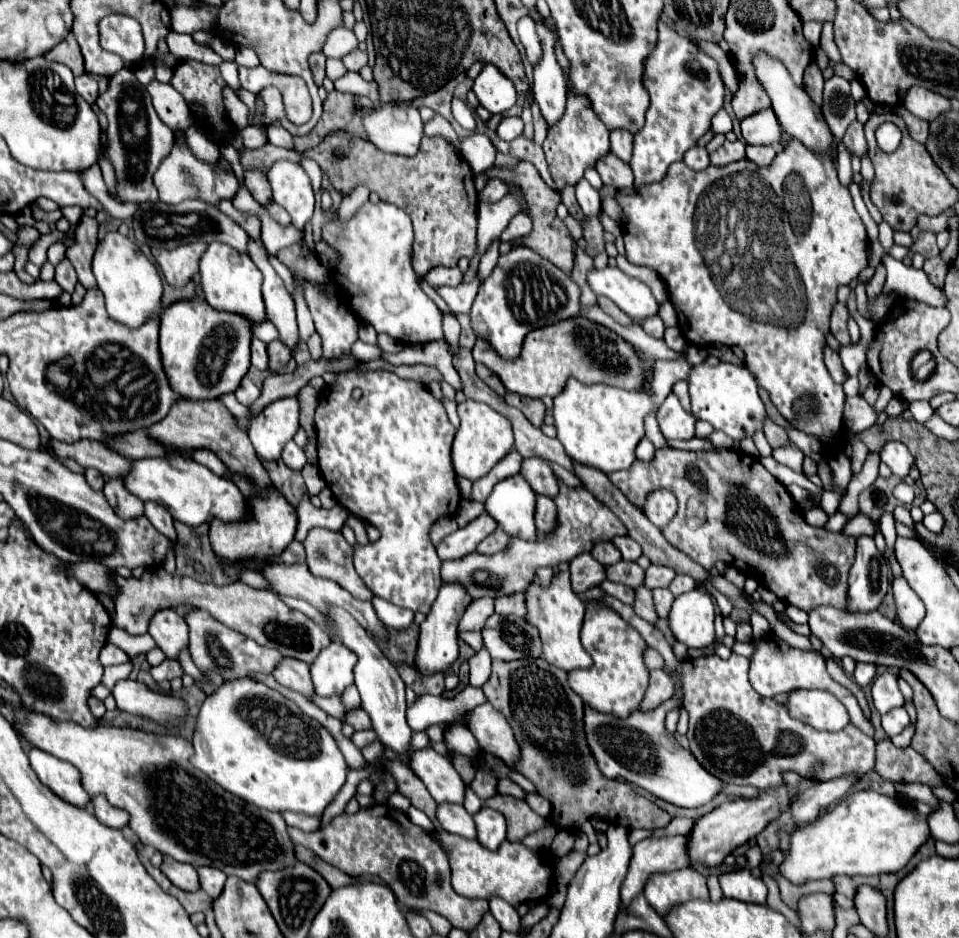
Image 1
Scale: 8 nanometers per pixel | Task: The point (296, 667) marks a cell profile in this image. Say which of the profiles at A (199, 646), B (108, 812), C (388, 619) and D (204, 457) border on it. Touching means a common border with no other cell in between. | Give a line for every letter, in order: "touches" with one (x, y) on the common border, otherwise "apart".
A: touches (277, 665)
B: apart
C: apart
D: apart

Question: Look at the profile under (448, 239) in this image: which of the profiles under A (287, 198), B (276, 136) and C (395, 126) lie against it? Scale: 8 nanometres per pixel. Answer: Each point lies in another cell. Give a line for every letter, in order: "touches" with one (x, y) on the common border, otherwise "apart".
A: touches (280, 160)
B: touches (281, 146)
C: touches (395, 153)

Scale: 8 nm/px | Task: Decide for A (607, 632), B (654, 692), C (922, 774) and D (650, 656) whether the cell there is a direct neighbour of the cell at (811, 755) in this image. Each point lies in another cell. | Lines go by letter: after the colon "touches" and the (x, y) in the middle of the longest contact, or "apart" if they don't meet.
A: touches (627, 622)
B: touches (672, 673)
C: touches (875, 756)
D: touches (659, 654)

